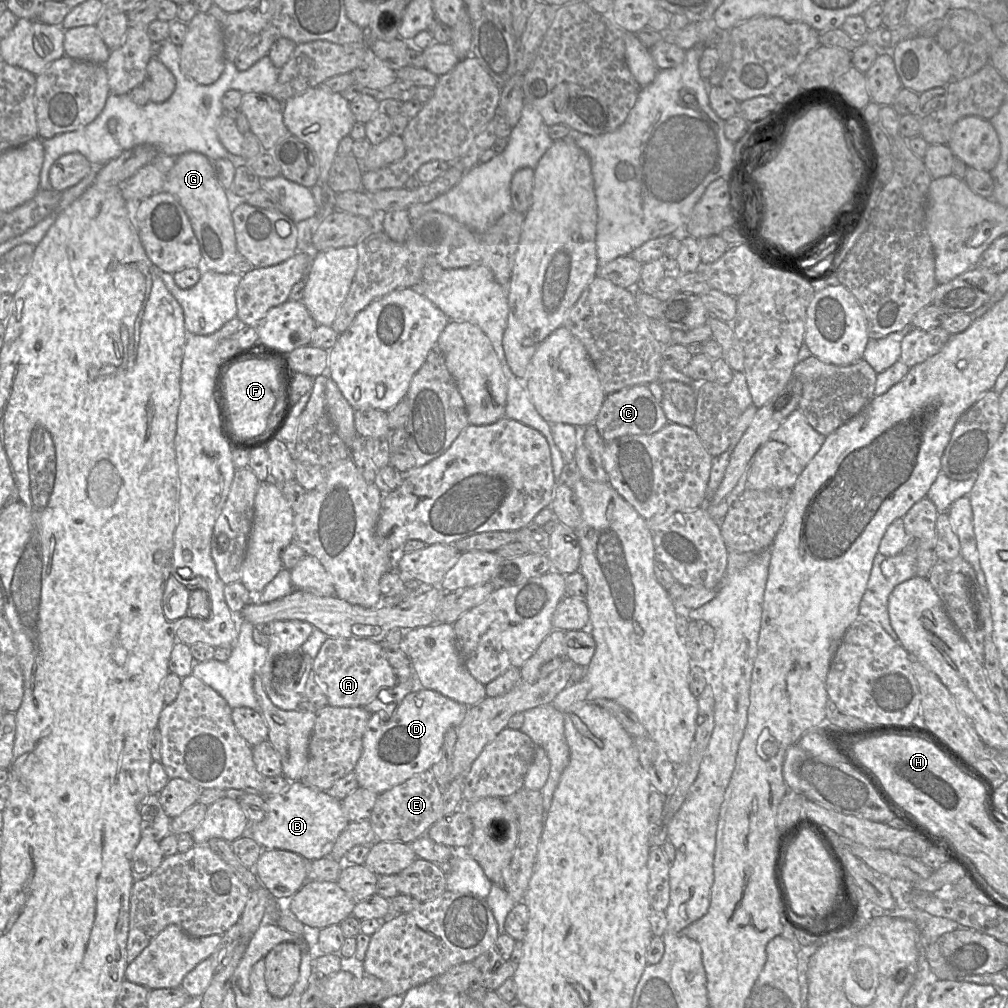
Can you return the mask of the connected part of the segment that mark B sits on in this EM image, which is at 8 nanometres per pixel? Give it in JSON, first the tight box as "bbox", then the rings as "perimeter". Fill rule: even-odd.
{"bbox":[247,780,349,861],"perimeter":[[[301,780],[290,783],[282,793],[265,796],[265,811],[262,821],[250,823],[247,834],[264,849],[291,851],[311,861],[326,858],[338,836],[349,824],[341,800]]]}

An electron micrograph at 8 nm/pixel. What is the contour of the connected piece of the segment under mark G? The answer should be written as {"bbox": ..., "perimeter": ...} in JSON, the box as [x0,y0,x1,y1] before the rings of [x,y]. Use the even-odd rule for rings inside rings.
{"bbox":[161,152,239,273],"perimeter":[[[196,152],[175,157],[161,191],[172,194],[186,212],[200,247],[204,270],[231,273],[239,255],[232,221],[234,199],[216,179],[212,161]]]}

